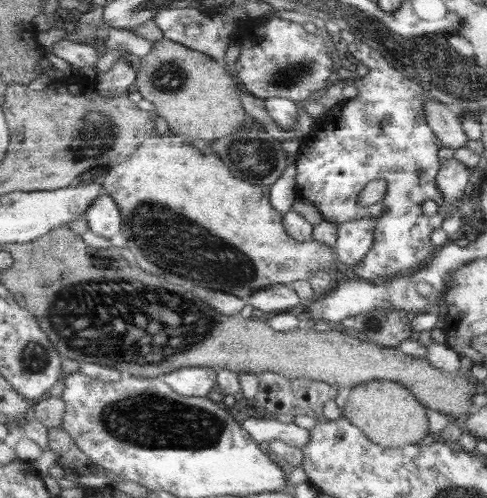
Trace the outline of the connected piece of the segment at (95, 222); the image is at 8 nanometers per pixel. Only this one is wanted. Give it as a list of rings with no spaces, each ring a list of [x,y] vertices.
[[[105,194],[99,196],[87,212],[85,218],[89,221],[90,230],[105,239],[121,234],[123,230],[123,214],[121,207],[113,197]]]

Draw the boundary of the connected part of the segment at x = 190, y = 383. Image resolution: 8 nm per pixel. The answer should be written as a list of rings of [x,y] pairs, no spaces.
[[[215,367],[185,368],[163,379],[181,395],[205,397],[215,388],[218,371]]]

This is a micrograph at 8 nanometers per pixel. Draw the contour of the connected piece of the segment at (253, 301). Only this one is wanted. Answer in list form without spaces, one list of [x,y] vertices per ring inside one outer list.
[[[285,284],[272,285],[255,294],[249,296],[247,304],[251,304],[253,308],[258,308],[267,315],[277,313],[285,313],[291,308],[297,308],[299,304],[304,303],[302,298],[299,298],[295,290],[291,286]]]

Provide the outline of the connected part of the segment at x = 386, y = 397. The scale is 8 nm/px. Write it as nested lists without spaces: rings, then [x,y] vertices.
[[[374,380],[357,385],[346,392],[343,406],[345,418],[383,447],[404,447],[421,442],[431,432],[427,409],[405,385],[392,380]]]

